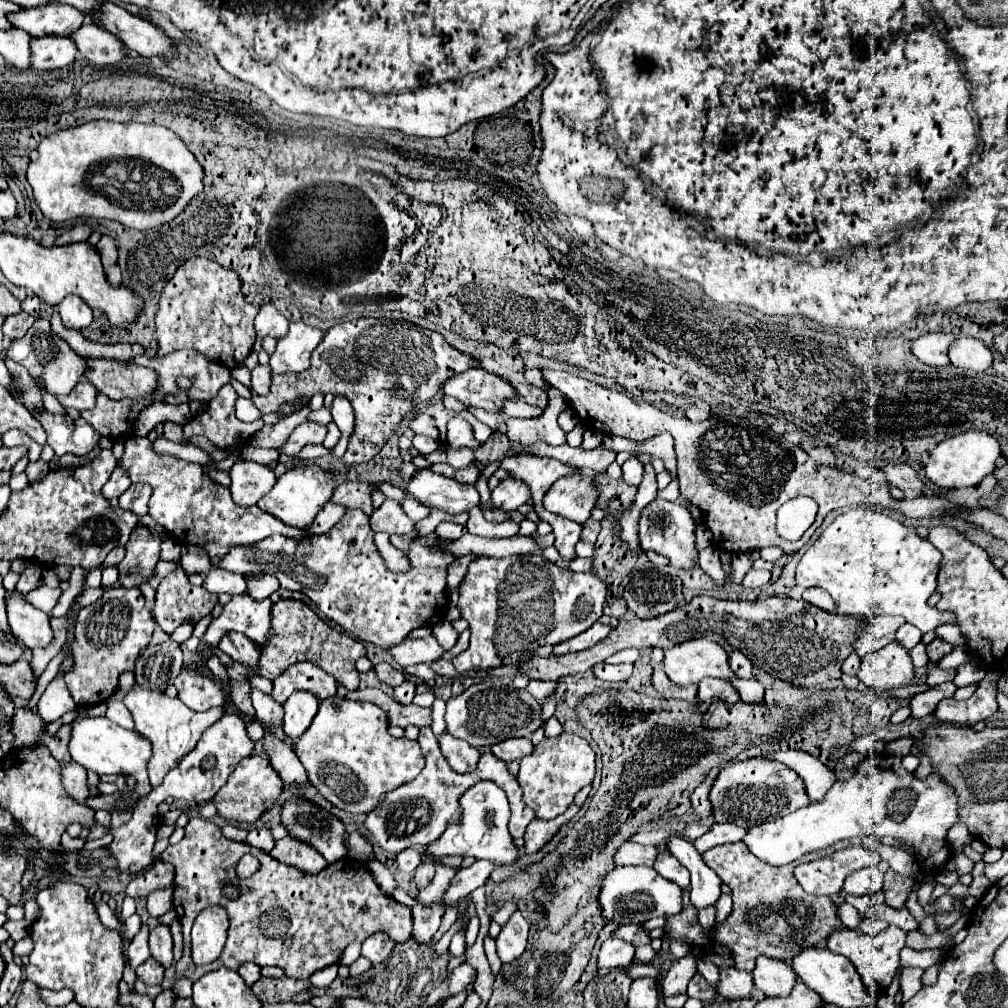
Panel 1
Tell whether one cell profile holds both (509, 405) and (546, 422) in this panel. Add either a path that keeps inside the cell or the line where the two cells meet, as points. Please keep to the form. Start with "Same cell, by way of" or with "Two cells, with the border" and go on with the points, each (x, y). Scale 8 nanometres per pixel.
Two cells, with the border (506, 416), (511, 416), (514, 418), (529, 418), (540, 416), (540, 414), (543, 411)

